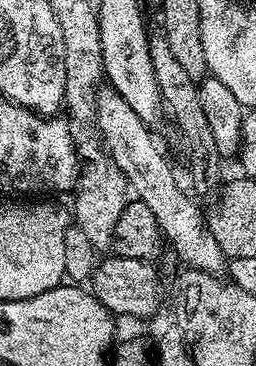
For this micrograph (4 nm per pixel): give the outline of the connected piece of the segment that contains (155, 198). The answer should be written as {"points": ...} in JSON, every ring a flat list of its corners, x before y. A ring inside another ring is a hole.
{"points":[[110,85,100,86,95,92,94,126,99,127,103,134,102,144,127,178,128,188,133,192,134,198,149,205,153,217,157,217,162,236,166,242,167,239,171,242,176,257,183,262,182,266,192,271,222,276,229,260,223,254,221,245,217,245,217,241,213,241,207,231,204,212,201,207,199,211,198,205,194,203,196,200,187,191,188,196,179,188,170,161,163,156,162,149,151,136,152,128,145,121,141,121,137,113,133,113,131,106,125,102,125,97,121,97,121,93,117,93]]}

